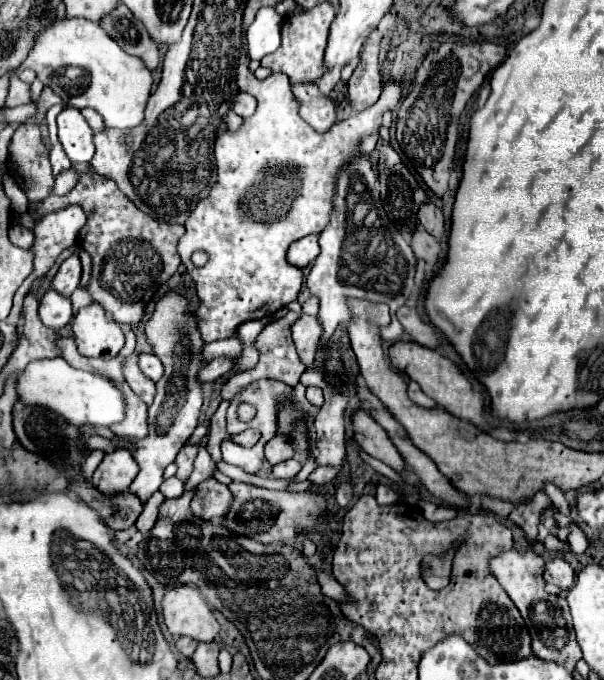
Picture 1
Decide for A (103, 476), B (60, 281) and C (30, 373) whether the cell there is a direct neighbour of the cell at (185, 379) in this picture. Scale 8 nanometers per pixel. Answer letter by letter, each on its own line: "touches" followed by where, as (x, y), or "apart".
A: touches (137, 465)
B: apart
C: touches (94, 425)

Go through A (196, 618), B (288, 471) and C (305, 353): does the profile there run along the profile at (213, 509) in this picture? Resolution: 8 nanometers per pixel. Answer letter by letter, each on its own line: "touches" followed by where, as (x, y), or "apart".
A: apart
B: apart
C: apart

